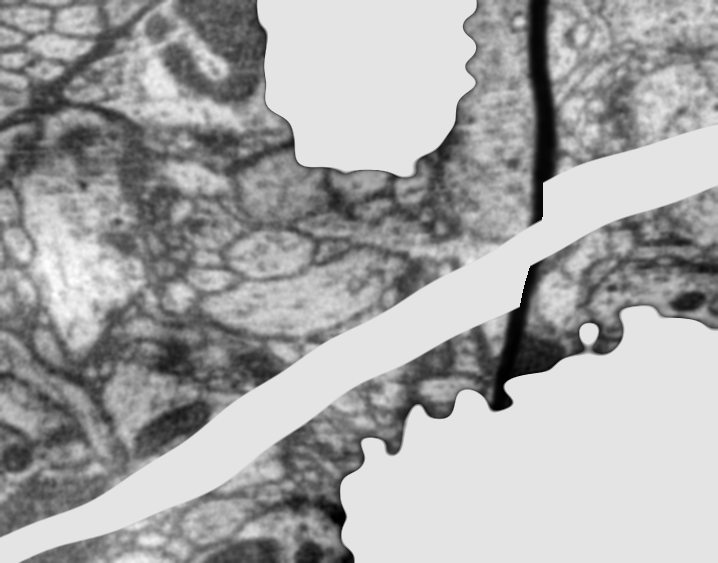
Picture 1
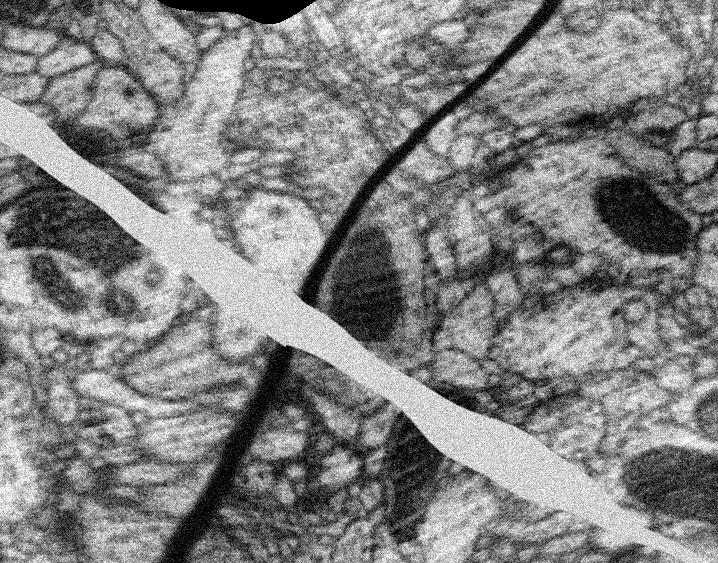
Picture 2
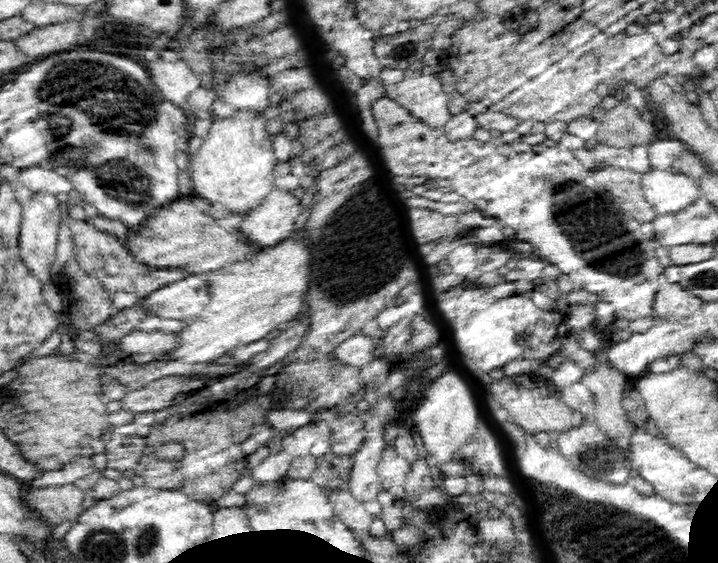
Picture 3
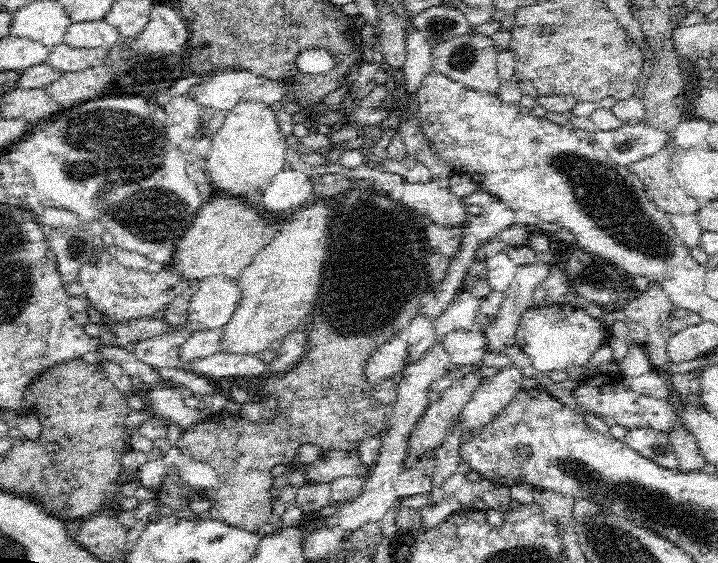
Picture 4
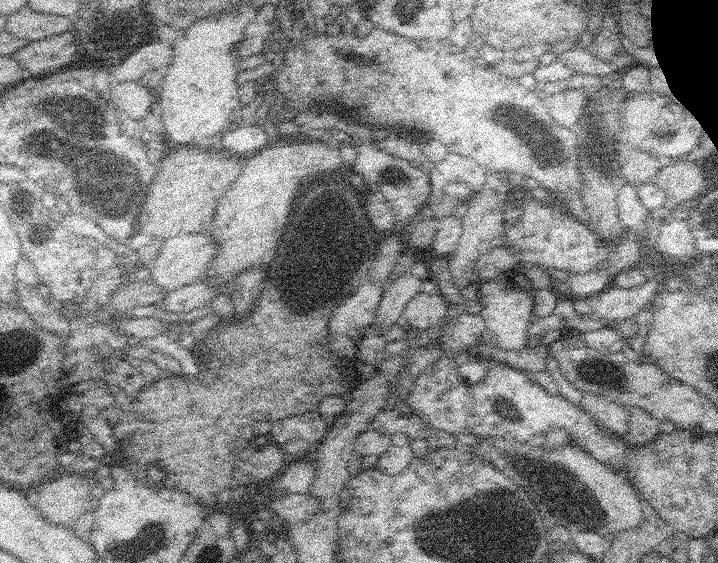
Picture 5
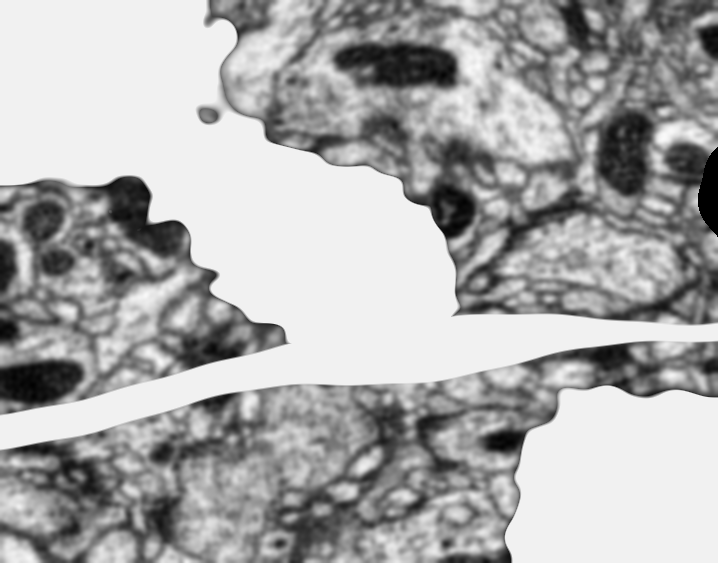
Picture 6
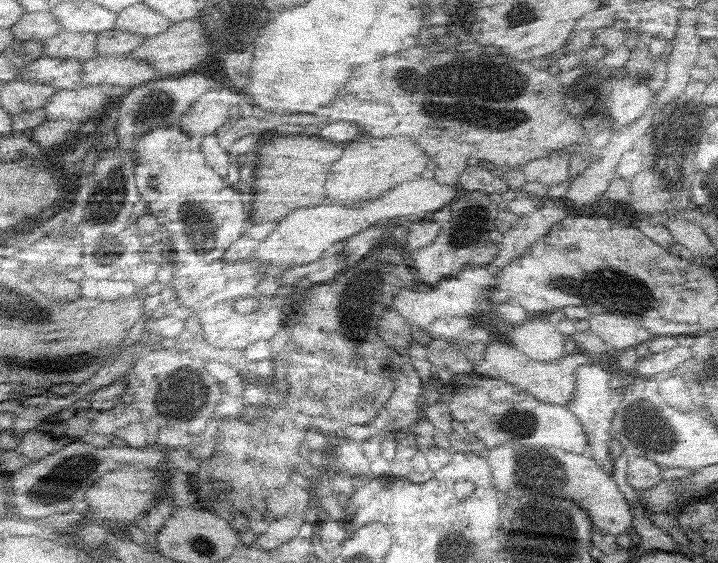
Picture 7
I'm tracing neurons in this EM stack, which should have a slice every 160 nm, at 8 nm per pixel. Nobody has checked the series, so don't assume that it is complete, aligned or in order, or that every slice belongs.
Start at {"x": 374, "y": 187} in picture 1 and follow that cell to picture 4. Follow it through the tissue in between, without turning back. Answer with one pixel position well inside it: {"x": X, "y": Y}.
{"x": 250, "y": 150}

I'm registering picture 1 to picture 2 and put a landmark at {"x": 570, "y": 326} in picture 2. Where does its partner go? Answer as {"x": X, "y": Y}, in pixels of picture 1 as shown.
{"x": 661, "y": 295}

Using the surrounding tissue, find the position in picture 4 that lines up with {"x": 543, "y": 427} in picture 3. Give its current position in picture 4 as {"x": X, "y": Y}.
{"x": 610, "y": 419}

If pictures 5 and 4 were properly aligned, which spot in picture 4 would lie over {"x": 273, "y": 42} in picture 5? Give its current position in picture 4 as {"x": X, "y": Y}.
{"x": 327, "y": 78}

